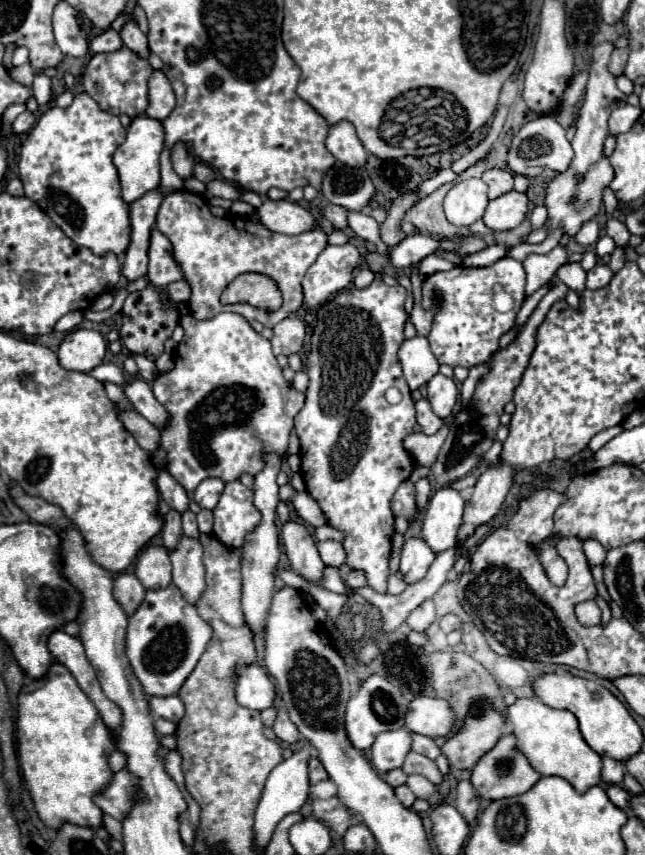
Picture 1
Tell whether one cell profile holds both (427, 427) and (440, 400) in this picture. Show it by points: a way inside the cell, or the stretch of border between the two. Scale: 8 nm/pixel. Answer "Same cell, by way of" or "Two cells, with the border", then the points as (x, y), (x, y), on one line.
Two cells, with the border (424, 395), (426, 399), (429, 401), (429, 404), (431, 405), (433, 412), (435, 412), (435, 414), (437, 414), (439, 418), (442, 418), (446, 421)

